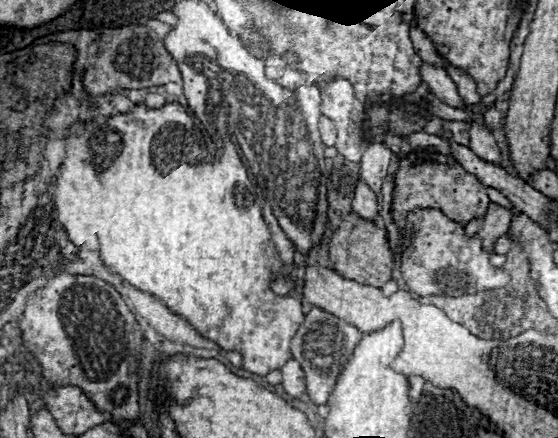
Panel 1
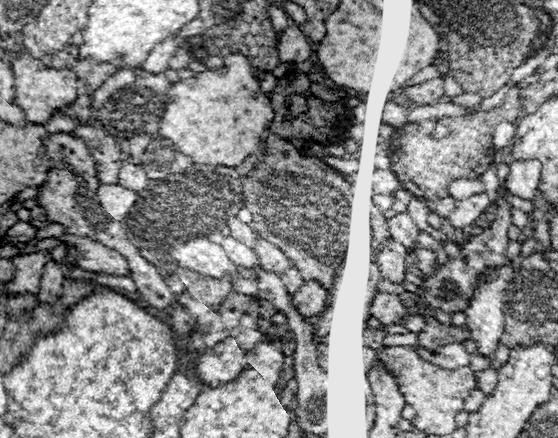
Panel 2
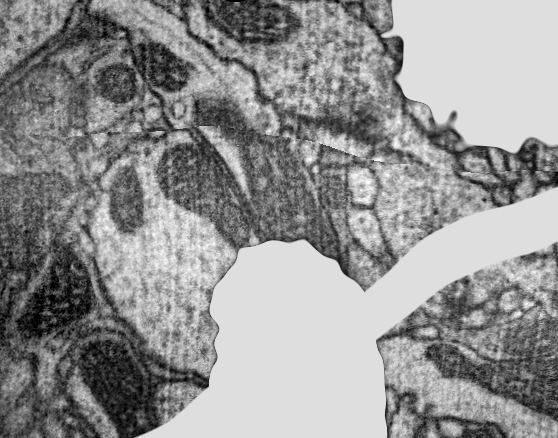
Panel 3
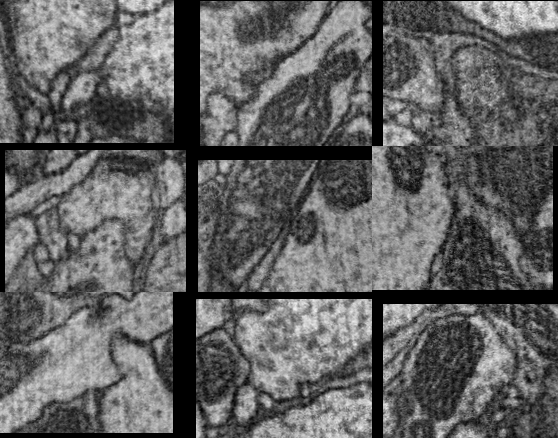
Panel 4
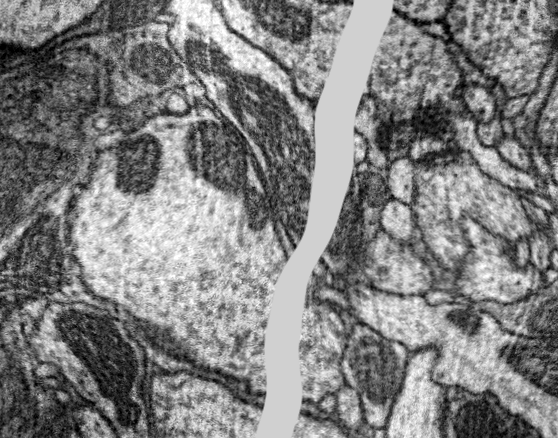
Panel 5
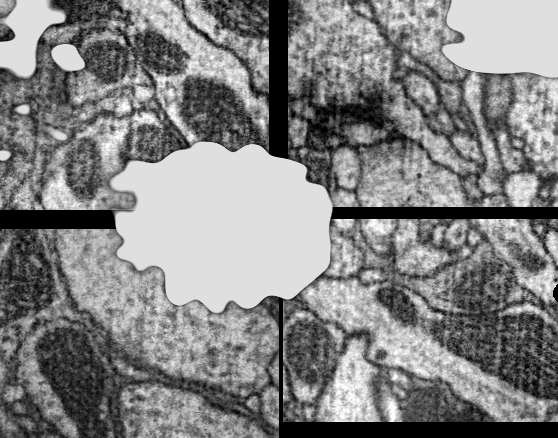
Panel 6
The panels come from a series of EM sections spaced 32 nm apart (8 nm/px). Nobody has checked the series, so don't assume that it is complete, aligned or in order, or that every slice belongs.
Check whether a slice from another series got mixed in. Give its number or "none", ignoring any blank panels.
2

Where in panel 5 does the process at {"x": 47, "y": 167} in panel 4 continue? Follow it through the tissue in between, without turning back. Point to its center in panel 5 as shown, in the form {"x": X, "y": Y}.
{"x": 510, "y": 148}

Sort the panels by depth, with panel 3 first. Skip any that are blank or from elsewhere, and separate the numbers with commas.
3, 6, 5, 4, 1

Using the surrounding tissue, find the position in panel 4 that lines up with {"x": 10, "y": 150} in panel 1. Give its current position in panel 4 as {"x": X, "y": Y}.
{"x": 501, "y": 171}

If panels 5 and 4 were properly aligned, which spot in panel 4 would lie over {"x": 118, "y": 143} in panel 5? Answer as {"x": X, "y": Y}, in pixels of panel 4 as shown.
{"x": 420, "y": 151}

